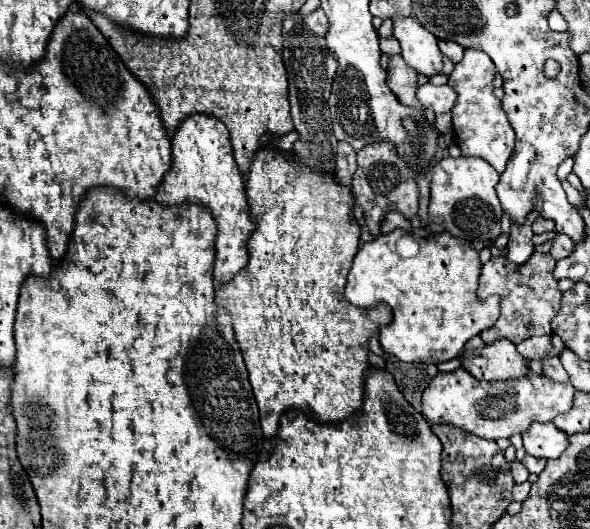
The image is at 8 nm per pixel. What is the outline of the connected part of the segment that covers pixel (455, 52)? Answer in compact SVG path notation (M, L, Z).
M438 40L438 46L440 46L442 54L448 56L452 62L460 62L460 60L462 60L464 48L462 48L460 44L456 44L456 42L452 42L452 40Z

